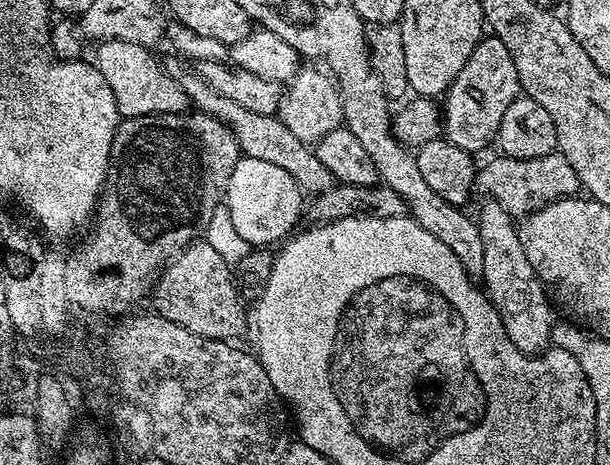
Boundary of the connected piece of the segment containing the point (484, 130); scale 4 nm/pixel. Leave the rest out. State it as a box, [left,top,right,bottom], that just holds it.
[441,36,521,154]

